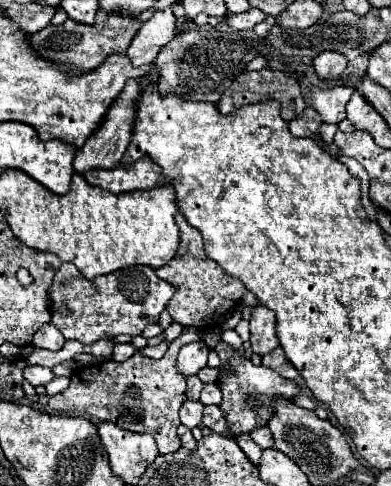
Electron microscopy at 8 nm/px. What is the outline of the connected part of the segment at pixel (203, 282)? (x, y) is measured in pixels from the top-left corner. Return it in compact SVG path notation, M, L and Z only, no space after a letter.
M180 212L176 214L176 224L180 228L180 248L166 266L156 270L158 278L176 288L176 294L170 298L166 310L172 316L172 320L182 326L194 326L200 330L220 326L224 320L222 316L240 304L240 298L246 288L240 280L228 276L216 262L206 258L200 232L192 228Z

